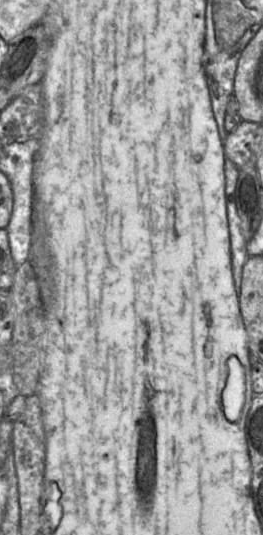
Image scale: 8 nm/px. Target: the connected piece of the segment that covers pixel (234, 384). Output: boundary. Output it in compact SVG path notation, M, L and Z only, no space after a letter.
M237 358L228 360L227 379L221 394L221 406L226 419L235 422L240 418L245 402L245 371Z

